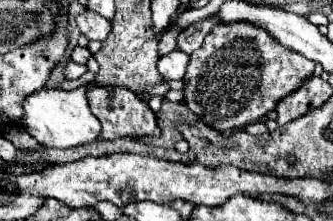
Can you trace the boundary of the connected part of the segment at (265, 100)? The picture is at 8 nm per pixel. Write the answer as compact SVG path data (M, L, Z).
M236 21L236 23L226 23L226 25L220 23L206 35L202 47L190 55L188 71L184 77L184 83L186 83L184 103L206 125L218 131L234 131L264 117L270 109L276 107L278 99L282 99L286 93L292 93L312 73L314 73L314 63L310 59L302 57L300 53L288 47L282 47L266 29L246 23L246 21Z

